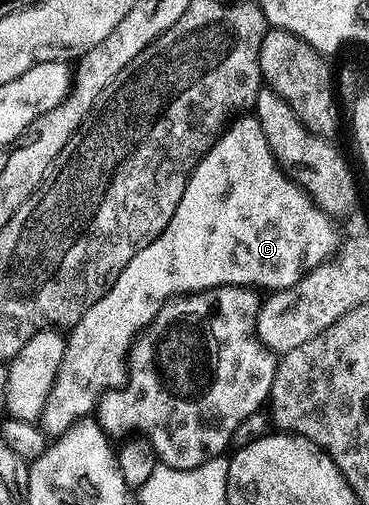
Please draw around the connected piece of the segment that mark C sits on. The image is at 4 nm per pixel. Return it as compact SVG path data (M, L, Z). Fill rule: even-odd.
M254 115L237 118L218 137L219 134L190 166L191 174L189 169L175 209L163 229L140 245L133 259L114 274L113 280L89 306L85 315L81 315L76 325L70 326L65 337L61 367L43 408L41 428L45 434L58 435L71 425L82 422L86 418L83 416L98 406L104 393L118 390L126 382L131 343L159 314L160 305L184 295L224 287L250 287L255 291L288 289L336 252L341 241L341 237L335 234L336 222L279 168L261 131L261 123Z

